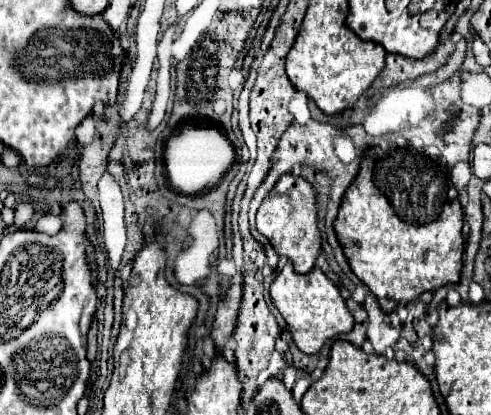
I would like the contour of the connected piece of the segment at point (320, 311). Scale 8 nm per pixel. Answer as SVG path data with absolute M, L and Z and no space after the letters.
M286 262L284 268L278 272L278 276L274 278L272 286L270 286L270 298L274 302L274 306L278 308L278 312L282 314L282 318L286 320L286 326L292 334L292 340L296 342L296 346L304 352L304 354L316 354L320 352L320 348L326 344L326 340L338 336L338 334L346 334L352 330L354 326L354 318L346 308L346 302L340 296L340 290L324 276L324 272L320 268L312 268L308 274L296 274L292 264Z

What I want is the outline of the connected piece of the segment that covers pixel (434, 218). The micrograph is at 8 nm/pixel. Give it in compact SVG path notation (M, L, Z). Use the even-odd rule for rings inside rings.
M390 144L386 148L368 146L362 154L360 170L354 182L342 196L342 204L334 222L336 238L352 272L378 298L384 312L392 312L398 304L406 304L422 292L434 292L446 284L456 284L462 270L464 236L462 236L462 206L456 188L448 182L446 168L424 154L410 148ZM378 184L392 184L392 204Z

